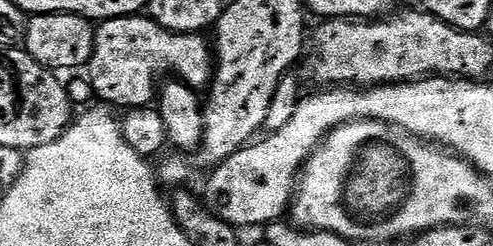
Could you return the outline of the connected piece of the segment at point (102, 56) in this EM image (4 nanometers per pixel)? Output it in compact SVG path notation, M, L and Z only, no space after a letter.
M149 16L99 21L94 32L94 51L88 63L88 79L94 89L94 98L110 108L149 107L156 98L154 78L165 79L169 70L177 81L193 90L205 91L214 76L214 62L211 43L202 37L198 32L176 34L173 30L165 30Z

